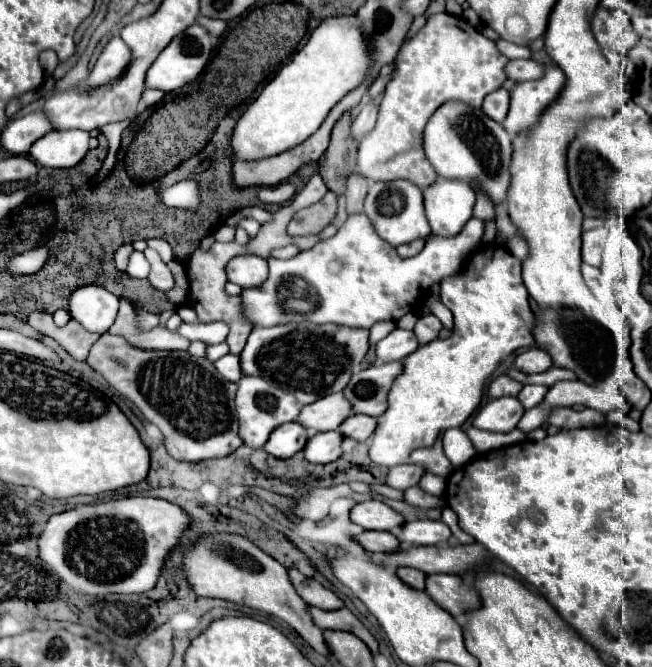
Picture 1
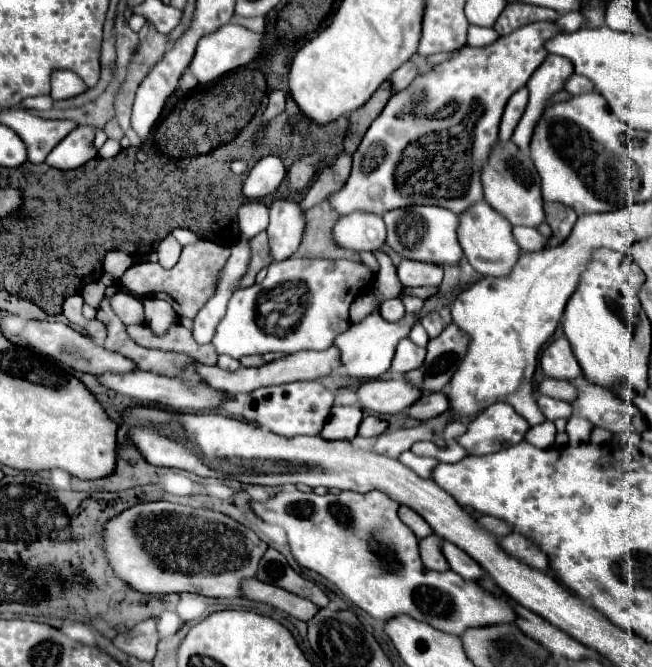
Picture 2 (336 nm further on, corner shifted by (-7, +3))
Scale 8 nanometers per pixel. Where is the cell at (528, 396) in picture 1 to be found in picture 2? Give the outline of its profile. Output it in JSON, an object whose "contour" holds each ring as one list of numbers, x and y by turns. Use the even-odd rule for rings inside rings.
{"contour":[[539,395,539,397,537,397,537,403,539,403,543,415,545,415,549,421,569,419,571,413,573,413,571,403,559,401,559,399,553,399,553,397,547,397,547,395]]}

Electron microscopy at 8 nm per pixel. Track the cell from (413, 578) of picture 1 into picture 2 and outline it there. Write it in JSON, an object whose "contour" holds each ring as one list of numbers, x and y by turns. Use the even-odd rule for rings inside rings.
{"contour":[[429,535,427,539,421,539,421,543,419,543,421,559,429,569,435,569,435,571,449,569,449,563,441,551,441,543,443,543,443,539,439,539,439,535]]}

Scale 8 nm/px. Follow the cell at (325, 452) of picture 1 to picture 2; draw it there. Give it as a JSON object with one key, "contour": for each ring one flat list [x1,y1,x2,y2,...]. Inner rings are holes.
{"contour":[[365,417,363,423,361,423,361,427,359,427,359,435,361,437,377,437,387,427,389,427,389,423,383,421,383,419,379,419,379,417]]}

